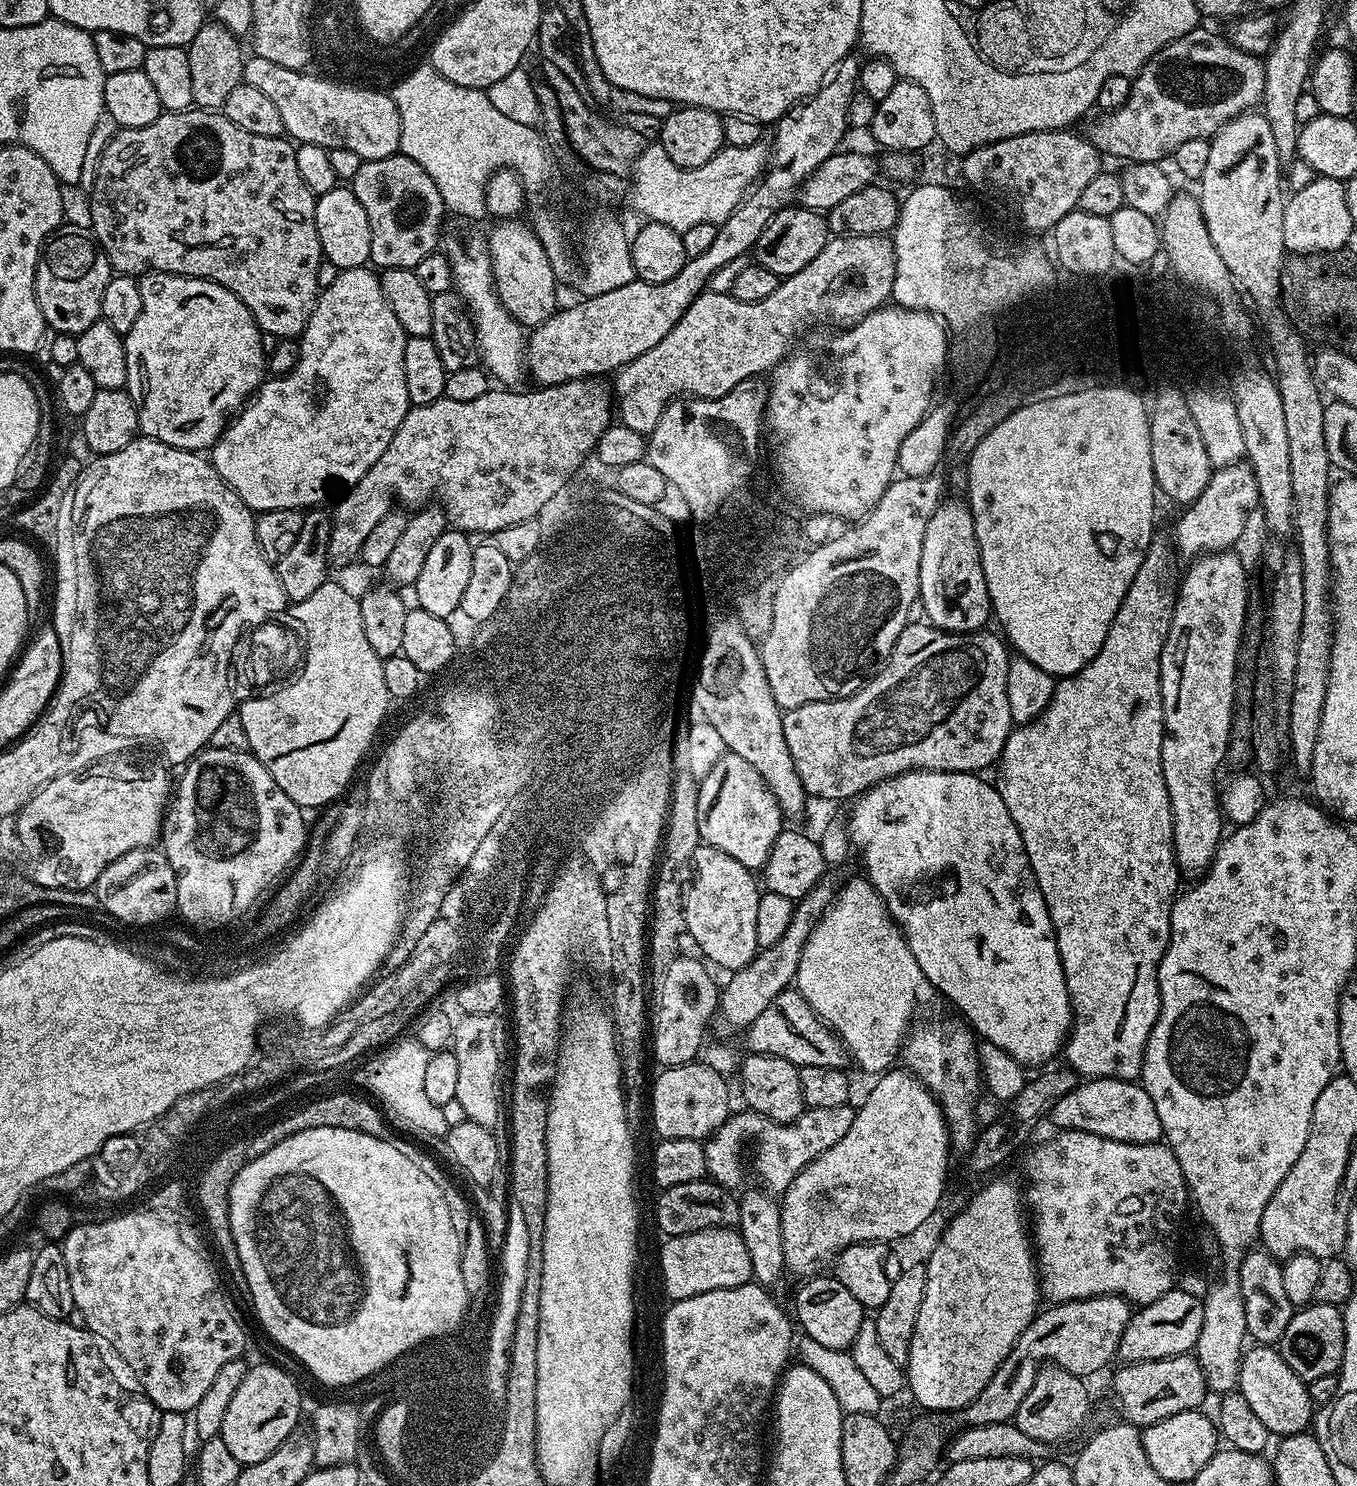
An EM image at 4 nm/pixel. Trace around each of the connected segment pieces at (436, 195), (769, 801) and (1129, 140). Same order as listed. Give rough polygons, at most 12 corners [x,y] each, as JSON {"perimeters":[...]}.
{"perimeters":[[[410,157],[361,163],[350,181],[377,269],[413,270],[446,217]],[[729,751],[699,781],[703,843],[763,869],[786,817]],[[1197,26],[1090,131],[1154,164],[1255,109],[1264,61]]]}

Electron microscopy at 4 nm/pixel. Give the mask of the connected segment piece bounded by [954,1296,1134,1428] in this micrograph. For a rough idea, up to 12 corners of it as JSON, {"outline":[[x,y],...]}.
{"outline":[[1122,1296],[1037,1311],[986,1390],[955,1413],[1009,1423],[1041,1362],[1081,1378],[1117,1359]]}

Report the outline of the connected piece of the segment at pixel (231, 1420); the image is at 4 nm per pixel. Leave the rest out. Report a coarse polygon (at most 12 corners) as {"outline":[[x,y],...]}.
{"outline":[[252,1364],[220,1437],[241,1466],[297,1431],[300,1388]]}

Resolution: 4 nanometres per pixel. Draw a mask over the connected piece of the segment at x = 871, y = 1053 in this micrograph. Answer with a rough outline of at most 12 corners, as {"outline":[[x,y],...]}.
{"outline":[[867,878],[806,938],[794,988],[853,1065],[897,1063],[934,989]]}

